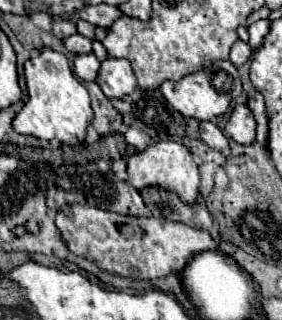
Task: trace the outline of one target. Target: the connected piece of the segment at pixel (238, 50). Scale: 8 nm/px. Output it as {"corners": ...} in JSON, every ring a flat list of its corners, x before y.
{"corners":[[236,40,234,46,232,46,232,50,230,50,230,62,234,66,242,66,244,62,248,62,250,54,252,54,250,46,246,42,242,42,242,40]]}

